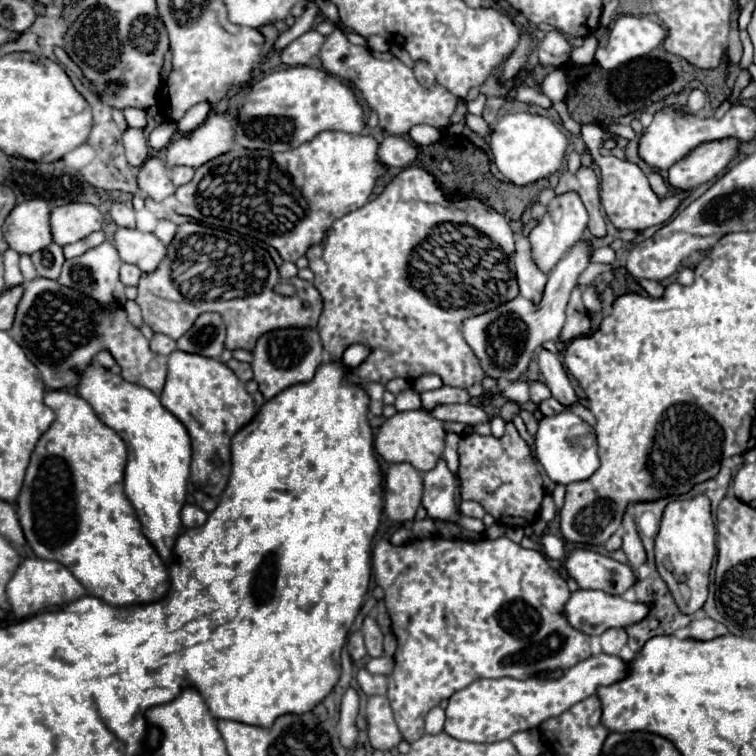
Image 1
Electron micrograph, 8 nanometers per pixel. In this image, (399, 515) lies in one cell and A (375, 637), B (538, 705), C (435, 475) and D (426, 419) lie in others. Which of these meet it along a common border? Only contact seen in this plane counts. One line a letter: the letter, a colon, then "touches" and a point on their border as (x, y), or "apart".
A: apart
B: apart
C: touches (423, 489)
D: touches (410, 463)

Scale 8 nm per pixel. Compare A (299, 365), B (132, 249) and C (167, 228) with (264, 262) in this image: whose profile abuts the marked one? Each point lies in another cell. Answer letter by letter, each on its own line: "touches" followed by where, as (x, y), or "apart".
A: touches (278, 328)
B: touches (160, 260)
C: touches (173, 237)

